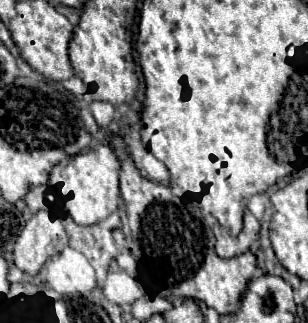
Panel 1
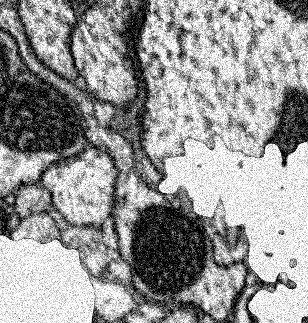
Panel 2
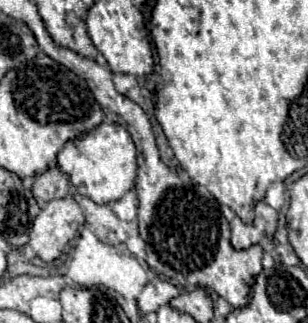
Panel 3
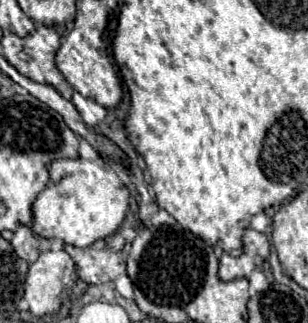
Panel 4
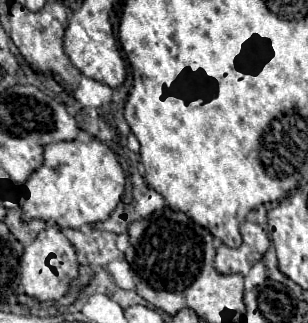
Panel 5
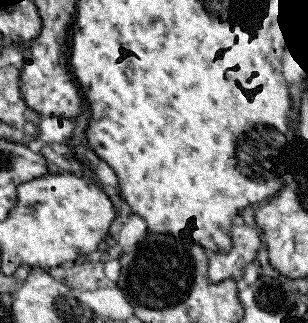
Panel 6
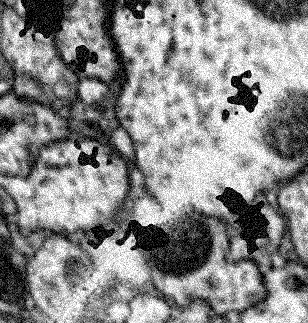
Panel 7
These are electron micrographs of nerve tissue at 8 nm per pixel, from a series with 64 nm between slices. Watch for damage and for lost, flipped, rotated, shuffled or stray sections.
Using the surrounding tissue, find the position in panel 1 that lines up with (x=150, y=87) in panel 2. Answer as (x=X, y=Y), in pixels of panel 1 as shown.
(x=146, y=82)

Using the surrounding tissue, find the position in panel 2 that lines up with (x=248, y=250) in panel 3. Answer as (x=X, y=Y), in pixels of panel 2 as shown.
(x=231, y=270)

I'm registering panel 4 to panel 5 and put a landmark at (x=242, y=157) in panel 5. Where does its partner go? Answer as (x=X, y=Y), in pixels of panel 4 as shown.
(x=244, y=168)

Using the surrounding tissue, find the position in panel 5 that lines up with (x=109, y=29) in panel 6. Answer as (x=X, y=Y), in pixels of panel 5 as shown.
(x=161, y=6)

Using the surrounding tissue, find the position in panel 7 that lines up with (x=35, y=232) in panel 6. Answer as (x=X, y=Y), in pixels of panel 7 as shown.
(x=54, y=196)

